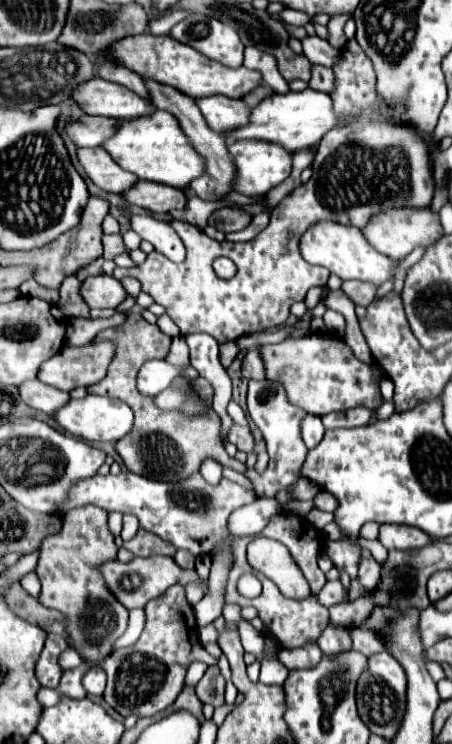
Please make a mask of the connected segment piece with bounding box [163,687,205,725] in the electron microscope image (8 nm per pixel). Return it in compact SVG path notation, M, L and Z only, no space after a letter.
M185 687L183 691L181 691L181 695L177 697L177 703L173 705L173 707L169 707L169 711L163 711L163 715L167 717L167 715L171 715L171 713L175 713L175 711L189 711L191 715L195 715L197 719L199 719L199 725L203 725L205 723L205 717L203 717L203 711L201 711L201 707L203 707L203 703L197 699L197 695L195 695L195 689L193 687Z

